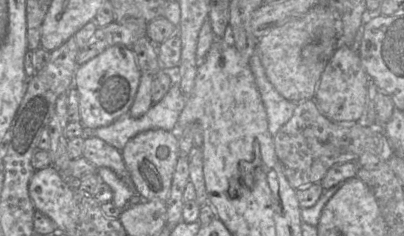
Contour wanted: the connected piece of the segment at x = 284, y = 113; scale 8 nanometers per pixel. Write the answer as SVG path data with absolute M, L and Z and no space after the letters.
M258 54L250 58L249 66L266 109L269 131L274 136L292 118L298 103L285 99L276 91L265 74Z

